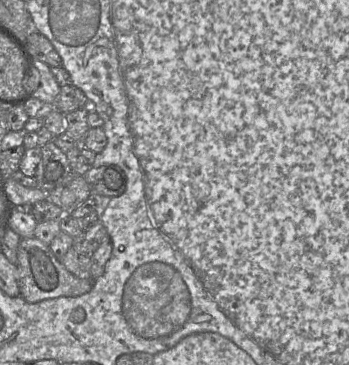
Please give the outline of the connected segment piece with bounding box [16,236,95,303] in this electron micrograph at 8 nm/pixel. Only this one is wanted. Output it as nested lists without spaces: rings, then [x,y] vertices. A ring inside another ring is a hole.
[[[35,236],[22,238],[17,252],[18,282],[20,296],[27,302],[36,303],[58,297],[75,297],[88,293],[95,280],[81,279],[69,272],[54,256],[50,245],[45,244]]]

